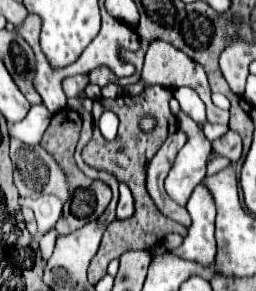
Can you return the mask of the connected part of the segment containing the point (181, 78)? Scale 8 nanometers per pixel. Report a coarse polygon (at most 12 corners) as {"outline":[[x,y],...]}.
{"outline":[[165,41],[149,45],[141,81],[171,89],[191,87],[210,123],[229,124],[212,103],[207,75]]}

